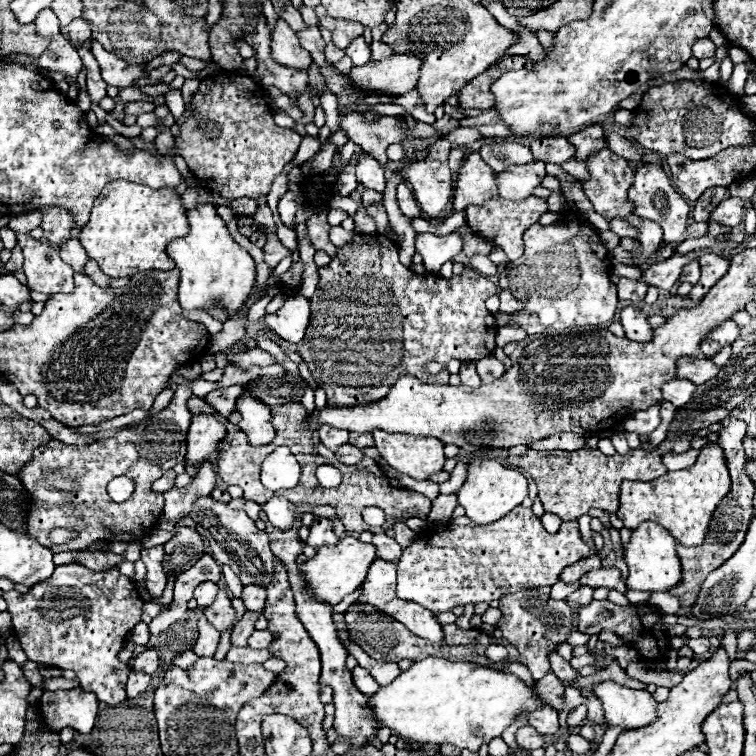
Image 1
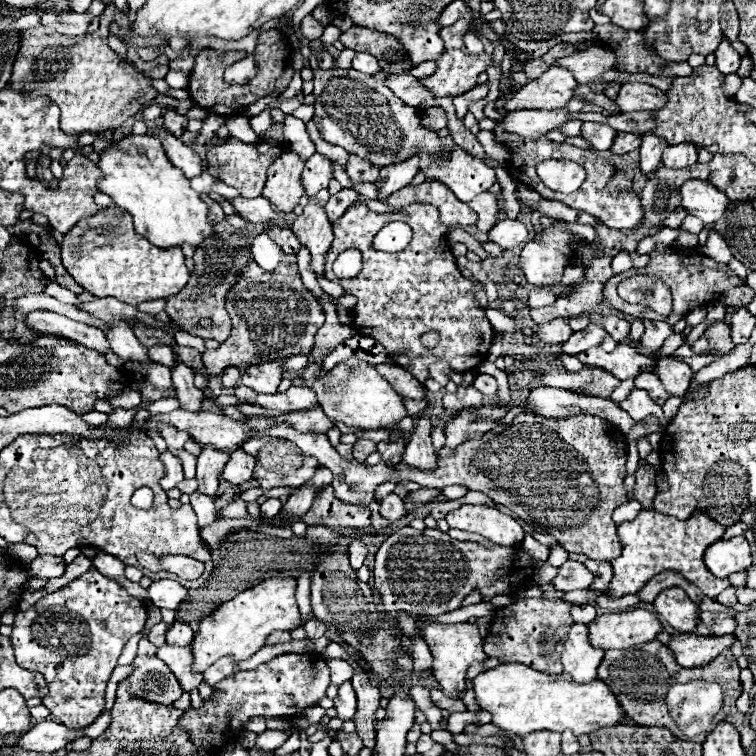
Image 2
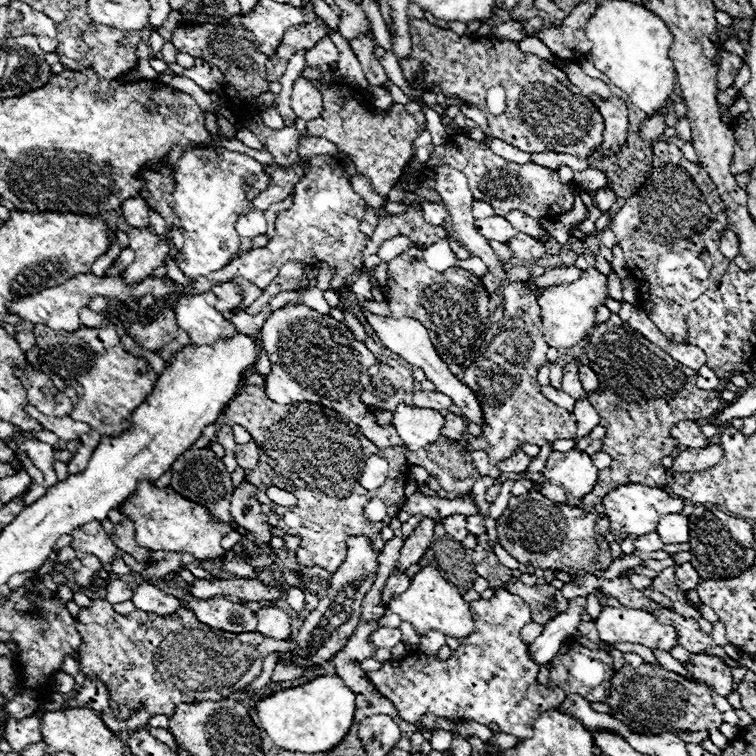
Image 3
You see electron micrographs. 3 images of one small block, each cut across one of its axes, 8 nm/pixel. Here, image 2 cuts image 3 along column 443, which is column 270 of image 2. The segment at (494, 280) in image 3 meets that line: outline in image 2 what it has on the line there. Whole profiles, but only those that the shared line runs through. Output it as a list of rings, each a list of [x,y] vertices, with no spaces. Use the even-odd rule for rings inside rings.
[[[284,150],[268,168],[268,180],[262,196],[274,204],[276,212],[292,212],[298,204],[304,194],[302,170],[304,160],[292,150]]]

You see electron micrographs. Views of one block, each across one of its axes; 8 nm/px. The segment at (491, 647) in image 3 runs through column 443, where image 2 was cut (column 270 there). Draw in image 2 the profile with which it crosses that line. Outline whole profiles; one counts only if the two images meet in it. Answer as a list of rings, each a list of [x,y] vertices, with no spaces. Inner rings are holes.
[[[280,654],[274,660],[258,666],[256,670],[242,670],[232,674],[230,678],[218,682],[214,686],[214,694],[210,700],[204,700],[202,708],[188,708],[184,710],[182,718],[178,720],[178,726],[188,732],[188,740],[194,744],[196,750],[222,750],[226,742],[216,740],[222,734],[226,736],[228,732],[240,734],[244,726],[254,718],[254,716],[266,716],[266,718],[288,718],[294,714],[300,714],[302,710],[314,706],[326,696],[326,688],[330,686],[330,672],[320,654]]]

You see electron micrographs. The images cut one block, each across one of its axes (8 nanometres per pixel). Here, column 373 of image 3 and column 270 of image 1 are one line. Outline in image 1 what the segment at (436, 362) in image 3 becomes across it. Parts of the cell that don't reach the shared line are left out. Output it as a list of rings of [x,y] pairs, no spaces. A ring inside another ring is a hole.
[[[302,294],[290,296],[280,310],[264,316],[264,326],[278,334],[282,340],[298,344],[304,338],[310,318],[310,300]]]

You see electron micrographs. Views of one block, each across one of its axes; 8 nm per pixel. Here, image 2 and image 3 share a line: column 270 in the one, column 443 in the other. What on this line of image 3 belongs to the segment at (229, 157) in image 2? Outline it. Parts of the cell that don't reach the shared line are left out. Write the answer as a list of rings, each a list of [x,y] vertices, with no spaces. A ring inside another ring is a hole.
[[[454,134],[443,145],[443,153],[435,153],[428,160],[428,170],[434,172],[436,166],[448,164],[468,178],[472,194],[476,200],[488,202],[496,214],[506,216],[510,210],[522,210],[534,220],[540,218],[556,218],[572,210],[574,204],[574,184],[560,182],[556,170],[550,170],[540,164],[516,164],[496,156],[484,142],[476,142],[464,134]]]

